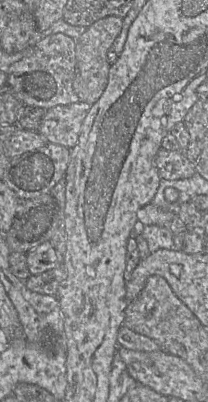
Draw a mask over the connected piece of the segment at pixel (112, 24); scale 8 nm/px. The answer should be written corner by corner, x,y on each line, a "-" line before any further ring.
107,16
87,27
86,31
76,41
77,64
73,79
73,90
81,102
92,106
103,94
108,84
108,75
111,66
107,61
107,51
119,35
122,25
123,18

